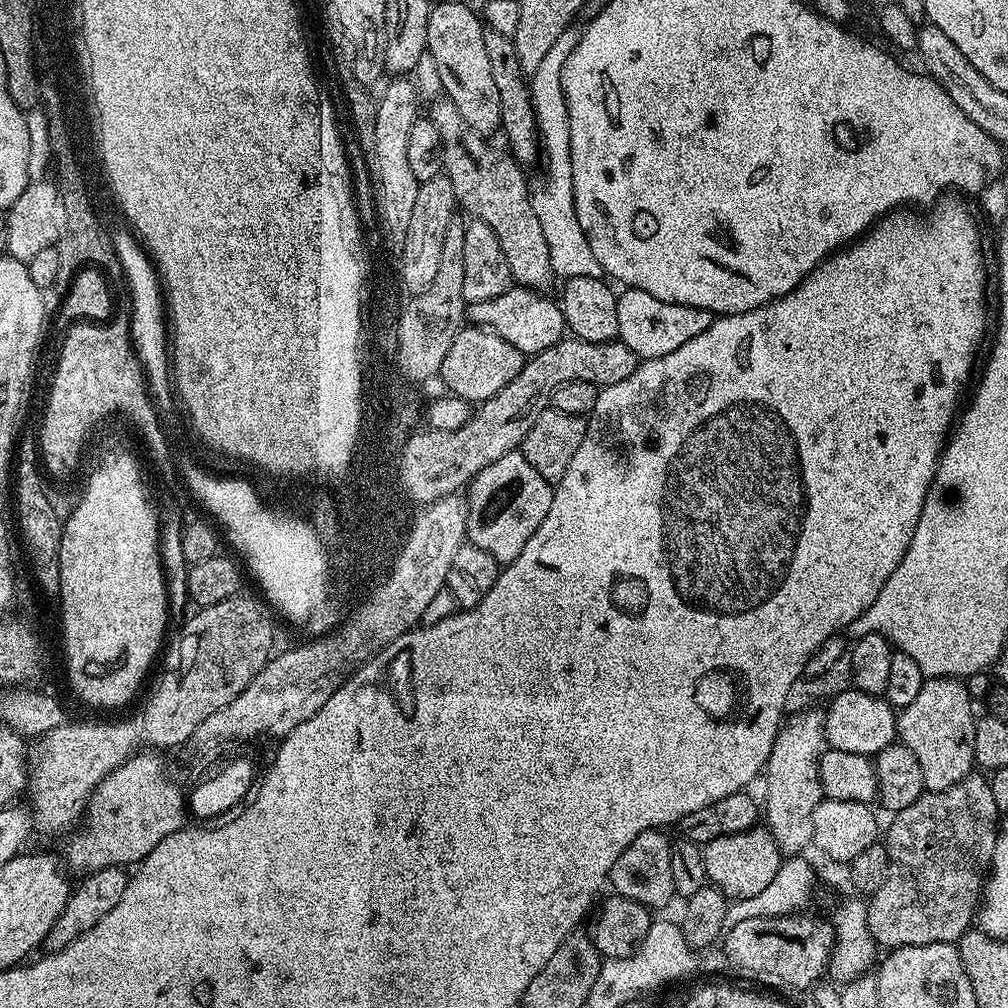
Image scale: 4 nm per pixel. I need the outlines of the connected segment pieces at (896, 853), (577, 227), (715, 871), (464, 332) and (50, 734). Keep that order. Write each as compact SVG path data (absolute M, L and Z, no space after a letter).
M973 774L967 776L962 782L950 786L944 792L925 791L924 795L918 798L918 802L906 806L906 810L895 813L891 817L892 825L888 828L888 838L886 838L888 873L882 882L882 886L878 891L871 893L870 899L867 901L868 924L965 924L968 928L971 927L982 898L989 868L992 865L992 855L994 854L998 831L998 813L994 806L994 794L990 794L988 782L989 777L987 775Z
M575 27L565 30L558 37L558 42L554 42L554 47L546 53L546 58L542 58L538 70L530 74L532 105L536 111L542 145L542 165L544 164L544 177L537 184L535 181L531 189L532 205L534 214L542 226L546 246L550 248L550 266L553 273L560 278L601 278L604 271L598 258L594 258L594 250L590 250L590 242L586 242L586 234L582 234L582 226L578 222L574 206L570 162L570 114L566 110L566 98L562 90L562 70L566 66L566 58L570 58L574 46L580 40L580 35Z
M764 826L751 828L742 834L726 834L722 838L714 838L714 842L703 845L703 849L708 884L717 888L729 901L754 898L754 894L762 894L762 889L773 880L774 874L778 874L782 863L780 847Z
M479 326L461 327L460 333L450 342L450 350L446 350L446 358L440 367L439 379L449 393L453 396L461 396L469 402L483 402L494 398L506 382L514 382L518 370L522 370L525 362L524 353L518 351L506 338L502 338L496 332L490 332L487 328Z
M94 720L88 724L71 724L65 722L54 730L45 732L41 737L40 760L32 760L28 777L27 795L32 795L34 811L34 828L39 834L52 836L60 832L71 831L83 817L87 809L87 801L93 789L104 780L100 772L104 772L104 720Z

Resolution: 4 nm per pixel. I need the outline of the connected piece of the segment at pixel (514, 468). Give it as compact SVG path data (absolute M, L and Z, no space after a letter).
M523 452L502 454L498 462L490 462L490 466L467 485L467 539L486 550L486 554L494 557L501 566L514 562L514 558L522 554L522 546L534 538L534 530L542 526L542 518L546 518L550 511L553 491L553 485L526 462Z

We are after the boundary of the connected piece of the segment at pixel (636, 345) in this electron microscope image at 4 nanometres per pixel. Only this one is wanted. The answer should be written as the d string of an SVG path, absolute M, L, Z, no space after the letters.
M624 288L617 295L618 306L618 339L630 346L641 361L662 358L672 351L678 350L690 342L690 338L698 338L702 330L712 325L714 314L710 310L702 310L698 306L686 306L674 302L662 302L662 298L654 298L654 294L646 294L646 290Z

